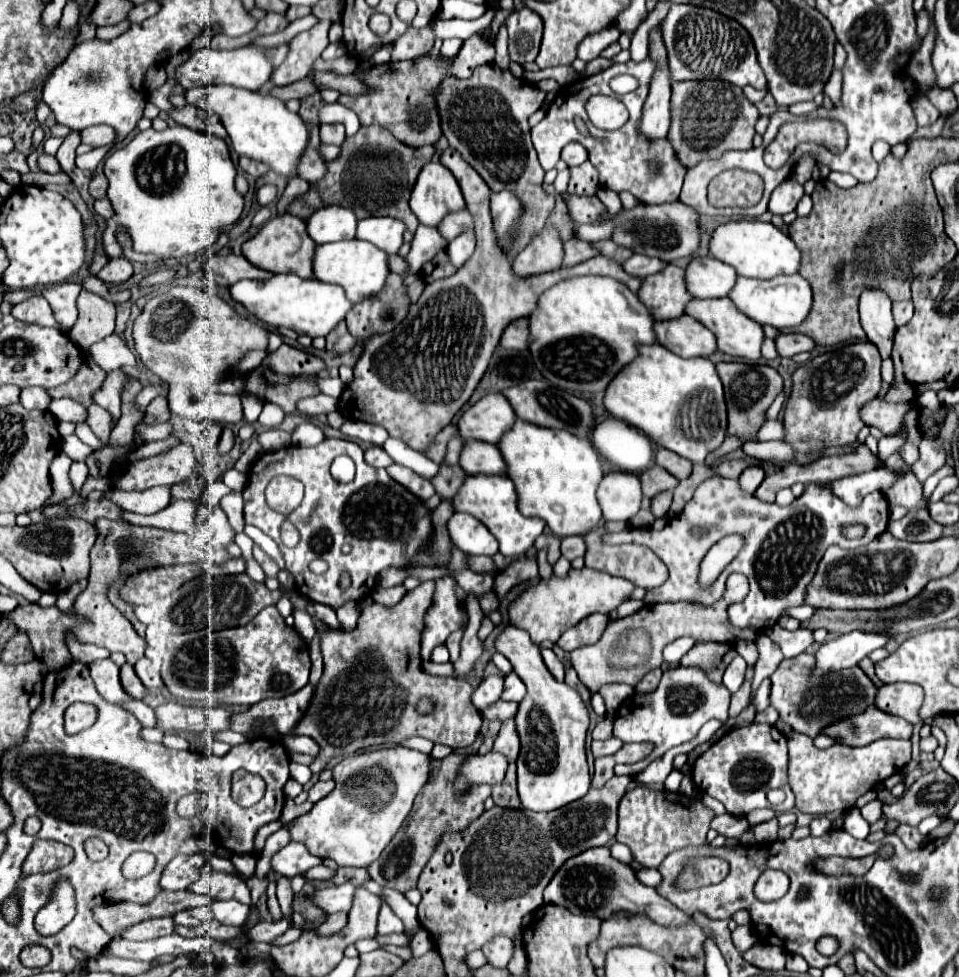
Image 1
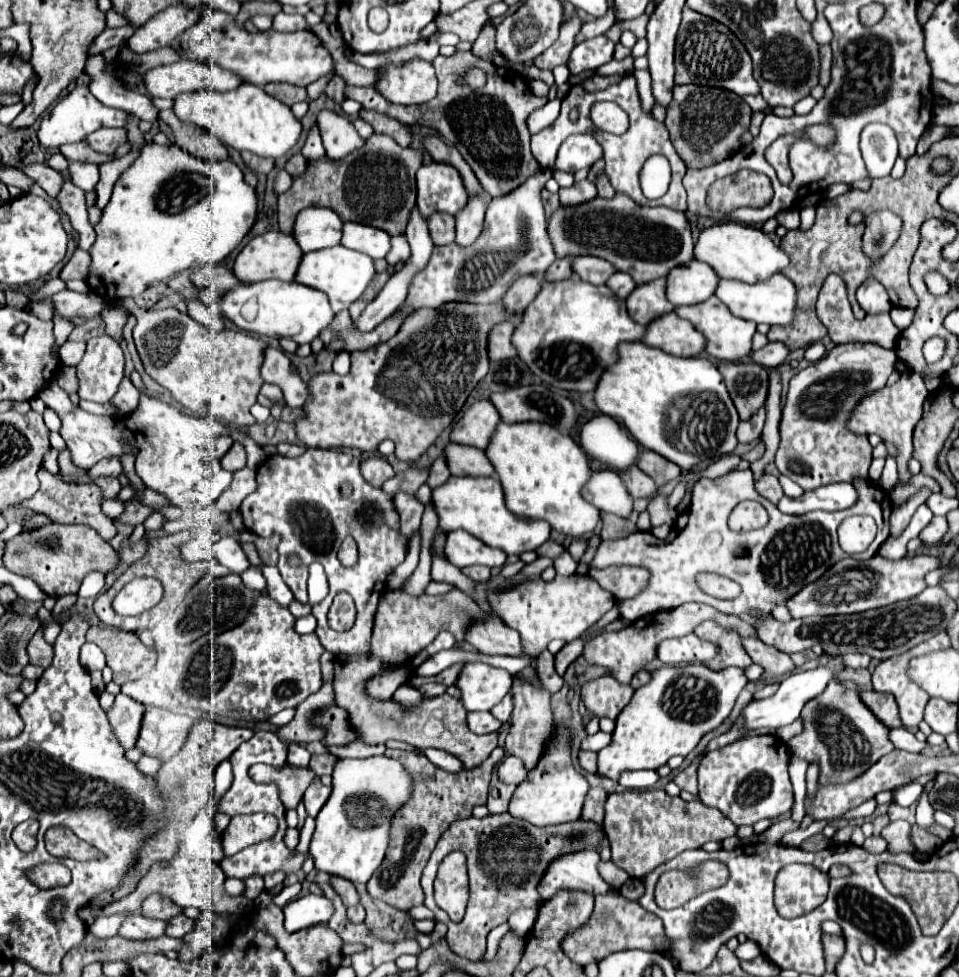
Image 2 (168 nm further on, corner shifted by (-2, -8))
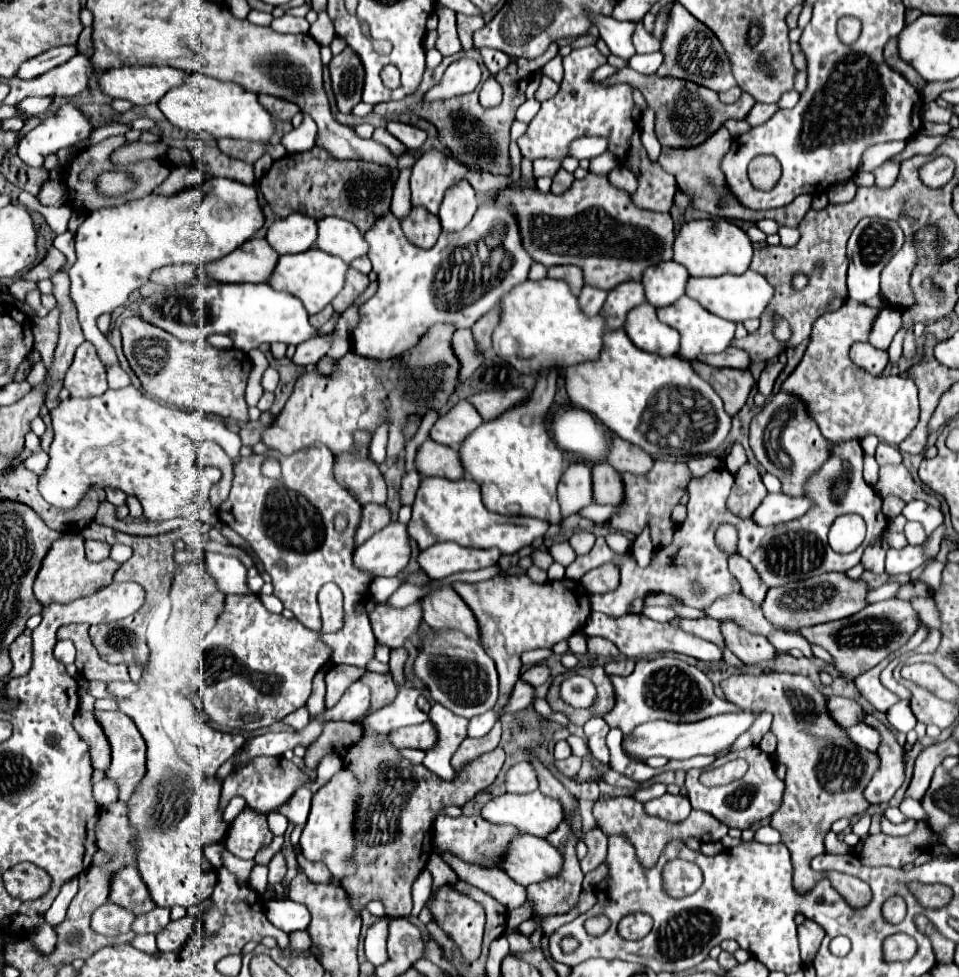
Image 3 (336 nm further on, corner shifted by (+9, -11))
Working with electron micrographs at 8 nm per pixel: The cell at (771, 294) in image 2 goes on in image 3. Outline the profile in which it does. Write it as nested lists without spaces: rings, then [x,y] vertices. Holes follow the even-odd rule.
[[[747,271],[743,275],[719,275],[719,277],[689,277],[687,281],[687,297],[695,299],[701,307],[711,311],[713,315],[721,319],[729,319],[733,323],[761,317],[763,309],[771,301],[773,287],[767,283],[767,279],[755,271]]]

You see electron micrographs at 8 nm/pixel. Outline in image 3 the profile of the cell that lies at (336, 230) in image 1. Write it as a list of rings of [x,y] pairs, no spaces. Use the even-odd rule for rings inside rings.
[[[291,213],[285,219],[277,219],[269,229],[267,237],[269,245],[279,253],[303,253],[315,245],[317,239],[317,223],[315,219]]]

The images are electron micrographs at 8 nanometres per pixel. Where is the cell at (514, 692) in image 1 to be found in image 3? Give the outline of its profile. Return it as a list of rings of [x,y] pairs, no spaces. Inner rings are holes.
[[[493,709],[487,711],[487,713],[483,713],[483,715],[479,715],[479,717],[469,719],[467,737],[483,737],[483,735],[487,735],[491,731],[491,727],[493,727],[495,721],[497,719],[495,719],[495,711]]]

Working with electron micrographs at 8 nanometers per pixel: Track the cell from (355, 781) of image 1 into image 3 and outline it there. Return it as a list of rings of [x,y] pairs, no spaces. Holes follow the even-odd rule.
[[[349,769],[337,771],[331,777],[331,781],[313,795],[311,813],[309,813],[307,825],[301,833],[303,857],[307,857],[309,861],[323,861],[335,879],[343,879],[343,877],[349,877],[351,873],[355,873],[355,865],[353,865],[351,857],[353,857],[353,849],[355,849],[353,817],[355,817],[357,787],[359,787],[359,783]]]

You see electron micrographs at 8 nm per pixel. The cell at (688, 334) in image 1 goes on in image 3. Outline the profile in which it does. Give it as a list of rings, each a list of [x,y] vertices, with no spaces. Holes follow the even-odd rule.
[[[645,303],[639,309],[631,309],[627,325],[623,325],[629,339],[643,351],[651,351],[663,357],[675,355],[679,349],[679,333],[661,323],[655,315],[655,307]]]

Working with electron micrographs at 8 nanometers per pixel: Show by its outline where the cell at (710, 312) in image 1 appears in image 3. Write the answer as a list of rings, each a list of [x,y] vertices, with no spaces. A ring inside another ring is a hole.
[[[687,295],[679,297],[679,301],[675,301],[675,305],[667,305],[663,309],[657,309],[657,317],[659,317],[659,321],[663,321],[669,327],[679,331],[681,345],[679,345],[677,357],[687,359],[687,361],[693,361],[699,353],[721,353],[721,351],[725,351],[729,347],[729,343],[733,341],[733,335],[735,335],[735,323],[725,321],[725,319],[709,313],[697,301],[689,299]]]

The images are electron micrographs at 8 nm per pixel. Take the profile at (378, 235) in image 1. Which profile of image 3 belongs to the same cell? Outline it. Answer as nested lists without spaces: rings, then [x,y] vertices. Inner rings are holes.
[[[325,217],[319,219],[317,225],[319,225],[319,237],[315,245],[321,251],[339,257],[345,263],[351,263],[355,257],[367,255],[367,243],[363,235],[349,221],[339,217]]]

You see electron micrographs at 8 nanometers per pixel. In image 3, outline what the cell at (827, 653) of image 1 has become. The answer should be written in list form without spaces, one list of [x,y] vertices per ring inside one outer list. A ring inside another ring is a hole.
[[[743,711],[743,713],[723,713],[695,723],[671,723],[671,721],[649,721],[637,725],[633,733],[623,737],[623,751],[625,755],[645,761],[649,757],[667,757],[667,759],[691,759],[695,755],[715,755],[727,749],[743,731],[751,727],[757,713]]]

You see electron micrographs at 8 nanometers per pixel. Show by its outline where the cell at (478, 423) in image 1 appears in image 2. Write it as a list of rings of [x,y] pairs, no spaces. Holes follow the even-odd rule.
[[[490,400],[474,402],[452,430],[452,442],[486,450],[500,424],[500,414]]]

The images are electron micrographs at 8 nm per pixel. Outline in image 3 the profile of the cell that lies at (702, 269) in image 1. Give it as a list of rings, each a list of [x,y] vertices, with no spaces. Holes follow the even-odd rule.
[[[665,261],[663,265],[655,265],[643,273],[643,289],[647,293],[647,301],[653,307],[663,307],[675,303],[687,285],[689,273],[683,265],[675,261]]]

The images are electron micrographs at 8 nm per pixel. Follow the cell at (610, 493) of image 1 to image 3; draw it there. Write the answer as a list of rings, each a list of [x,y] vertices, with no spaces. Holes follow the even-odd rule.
[[[571,463],[563,471],[563,481],[559,481],[557,497],[563,511],[563,519],[591,505],[591,467],[585,463]]]

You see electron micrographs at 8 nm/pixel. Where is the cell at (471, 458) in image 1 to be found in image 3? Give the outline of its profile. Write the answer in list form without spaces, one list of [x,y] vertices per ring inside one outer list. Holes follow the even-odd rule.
[[[427,439],[417,449],[415,467],[417,467],[419,475],[423,475],[423,477],[439,475],[439,477],[445,477],[445,479],[461,479],[465,475],[459,453],[451,447],[439,445],[431,439]]]

